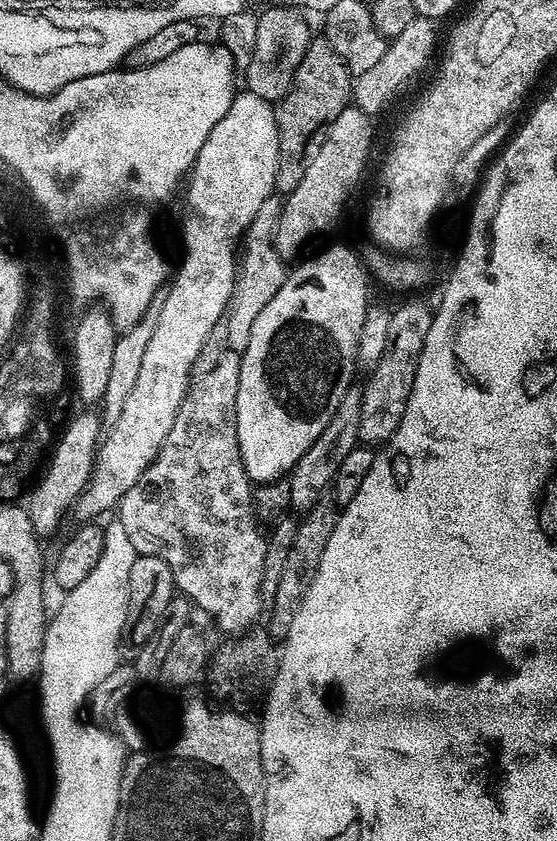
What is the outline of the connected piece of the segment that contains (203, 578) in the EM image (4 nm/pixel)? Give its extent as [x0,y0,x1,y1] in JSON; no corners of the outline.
[118,350,268,634]

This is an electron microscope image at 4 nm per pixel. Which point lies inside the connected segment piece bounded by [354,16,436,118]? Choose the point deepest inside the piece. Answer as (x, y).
(408, 53)

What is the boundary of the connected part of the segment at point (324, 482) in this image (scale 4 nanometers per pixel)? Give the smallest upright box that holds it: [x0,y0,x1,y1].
[287,386,363,514]

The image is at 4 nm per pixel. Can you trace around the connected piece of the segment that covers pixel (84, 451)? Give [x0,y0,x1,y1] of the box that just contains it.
[26,411,102,538]

